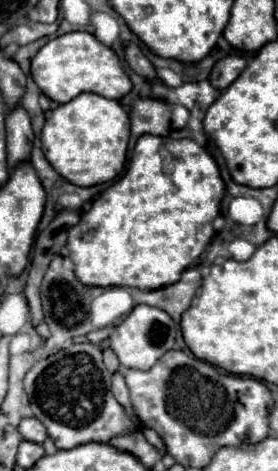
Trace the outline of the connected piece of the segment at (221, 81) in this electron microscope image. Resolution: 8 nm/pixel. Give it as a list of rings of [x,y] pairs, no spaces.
[[[226,56],[222,58],[220,62],[216,62],[216,66],[212,68],[212,74],[210,74],[210,80],[212,80],[212,86],[218,88],[218,90],[224,90],[228,88],[238,76],[240,72],[246,68],[246,58],[242,56]]]

